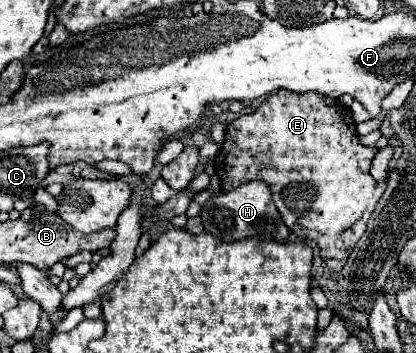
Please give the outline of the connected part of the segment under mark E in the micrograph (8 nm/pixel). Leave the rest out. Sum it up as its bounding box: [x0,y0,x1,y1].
[214,89,386,273]

